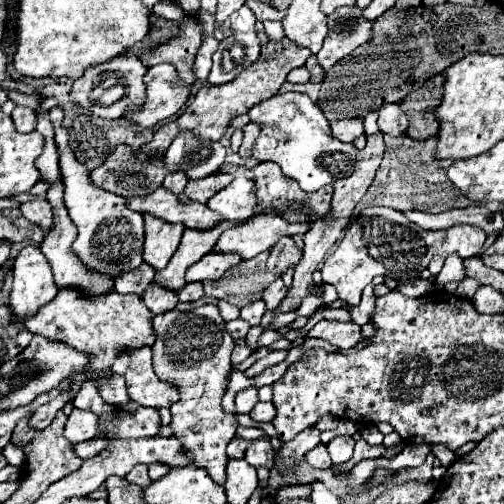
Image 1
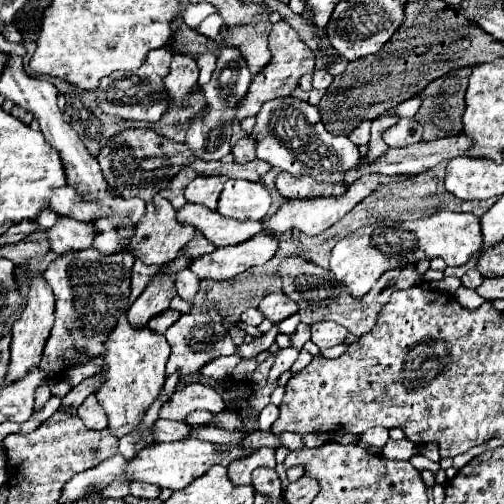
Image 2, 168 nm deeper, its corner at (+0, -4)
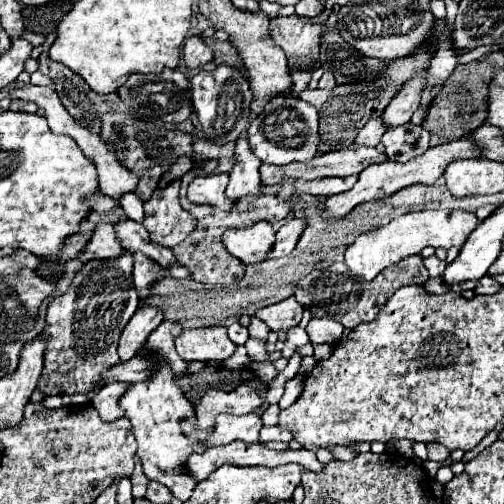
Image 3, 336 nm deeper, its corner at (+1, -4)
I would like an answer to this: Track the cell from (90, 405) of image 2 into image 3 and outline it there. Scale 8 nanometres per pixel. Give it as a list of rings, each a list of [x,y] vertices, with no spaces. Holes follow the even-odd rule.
[[[114,382],[110,386],[102,386],[96,396],[90,400],[90,406],[100,414],[100,418],[104,422],[112,422],[122,414],[120,406],[118,406],[118,398],[122,396],[122,390],[126,390],[126,382]]]

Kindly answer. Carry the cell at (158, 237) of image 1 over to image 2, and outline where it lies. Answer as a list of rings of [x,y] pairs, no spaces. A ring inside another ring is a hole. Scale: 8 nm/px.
[[[155,196],[147,204],[143,218],[137,222],[137,232],[129,244],[129,252],[135,258],[143,260],[145,264],[163,266],[179,256],[179,250],[193,238],[193,234],[195,234],[195,228],[191,224],[181,224],[177,220],[177,210],[171,206],[171,202],[165,200],[163,196]]]

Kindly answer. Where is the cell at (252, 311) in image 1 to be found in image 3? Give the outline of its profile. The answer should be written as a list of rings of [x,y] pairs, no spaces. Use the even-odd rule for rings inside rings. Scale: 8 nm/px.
[[[250,316],[250,326],[248,326],[248,332],[250,332],[250,336],[252,336],[252,338],[266,340],[266,338],[268,338],[270,328],[268,328],[268,326],[266,326],[262,320],[258,320],[258,318]]]

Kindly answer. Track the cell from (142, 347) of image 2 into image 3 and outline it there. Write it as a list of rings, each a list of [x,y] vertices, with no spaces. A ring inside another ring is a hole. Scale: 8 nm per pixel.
[[[144,344],[138,354],[138,358],[150,358],[154,362],[154,370],[150,374],[150,380],[144,382],[136,382],[130,384],[128,390],[120,396],[120,408],[124,410],[124,416],[132,422],[134,428],[134,436],[136,436],[136,456],[142,462],[142,470],[146,474],[148,480],[156,480],[164,486],[170,488],[170,492],[178,498],[178,500],[186,500],[196,482],[194,478],[186,478],[184,474],[178,474],[178,466],[182,466],[182,460],[188,458],[188,454],[192,452],[202,452],[204,448],[198,446],[196,442],[192,442],[190,438],[186,438],[178,426],[178,422],[182,418],[190,418],[194,416],[194,408],[192,404],[184,398],[184,394],[180,392],[180,388],[174,384],[174,372],[170,368],[168,362],[160,362],[158,354],[152,354],[148,344]]]

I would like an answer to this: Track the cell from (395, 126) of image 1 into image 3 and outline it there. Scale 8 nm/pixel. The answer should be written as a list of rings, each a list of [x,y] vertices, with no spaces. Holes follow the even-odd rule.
[[[406,122],[402,126],[388,128],[382,136],[386,154],[394,162],[408,162],[410,158],[424,154],[430,148],[430,134],[426,128]]]

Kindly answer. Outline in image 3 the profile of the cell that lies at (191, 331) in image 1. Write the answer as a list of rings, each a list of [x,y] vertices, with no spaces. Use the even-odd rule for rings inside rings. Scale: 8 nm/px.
[[[208,326],[208,328],[190,328],[182,330],[180,336],[174,340],[176,352],[182,360],[192,362],[208,362],[208,360],[226,360],[234,354],[236,346],[230,342],[226,328],[222,326]]]

